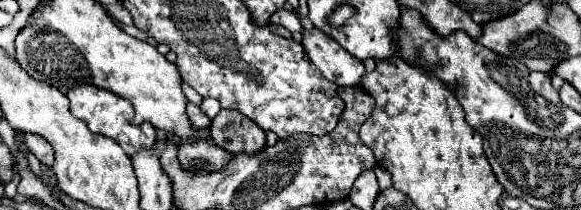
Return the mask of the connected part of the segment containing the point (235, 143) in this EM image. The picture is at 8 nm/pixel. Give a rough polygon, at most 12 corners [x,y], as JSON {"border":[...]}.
{"border":[[235,110],[211,120],[211,138],[233,154],[259,154],[265,132]]}

